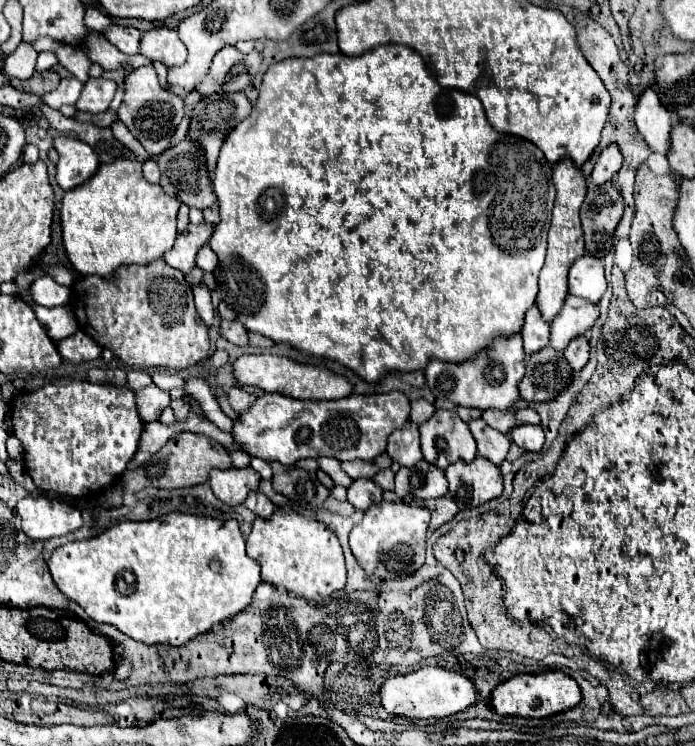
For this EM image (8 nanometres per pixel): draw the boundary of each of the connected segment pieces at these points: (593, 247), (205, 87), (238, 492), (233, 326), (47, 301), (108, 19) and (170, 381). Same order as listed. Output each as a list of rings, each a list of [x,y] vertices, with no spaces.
[[[604,183],[588,191],[580,209],[586,253],[596,255],[598,259],[608,255],[612,247],[612,233],[622,217],[622,211],[622,195],[614,189],[612,183]]]
[[[222,47],[210,67],[210,73],[196,85],[202,95],[232,93],[246,89],[260,71],[262,55],[258,51],[240,53],[236,47]]]
[[[212,469],[210,471],[210,485],[214,495],[226,505],[240,505],[244,503],[250,491],[258,491],[260,475],[252,469]]]
[[[222,321],[220,323],[220,335],[228,341],[228,343],[232,343],[232,345],[246,345],[248,343],[248,339],[246,339],[246,329],[240,325],[240,323],[236,323],[236,321]]]
[[[42,275],[32,283],[32,297],[38,305],[44,305],[44,307],[66,305],[70,299],[70,289],[66,285],[60,285],[52,277]]]
[[[90,5],[86,9],[86,27],[90,27],[90,31],[102,33],[102,31],[106,31],[108,25],[116,25],[116,23],[114,23],[114,17],[108,15],[102,7]]]
[[[160,371],[160,373],[154,373],[152,375],[154,379],[154,385],[158,385],[160,389],[172,389],[172,387],[184,387],[184,379],[180,379],[176,373],[170,373],[170,371]]]

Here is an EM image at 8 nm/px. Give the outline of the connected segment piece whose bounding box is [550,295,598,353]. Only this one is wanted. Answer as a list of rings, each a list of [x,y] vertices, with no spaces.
[[[568,295],[562,311],[550,325],[550,345],[562,353],[572,339],[586,335],[596,323],[596,319],[598,319],[598,305]]]

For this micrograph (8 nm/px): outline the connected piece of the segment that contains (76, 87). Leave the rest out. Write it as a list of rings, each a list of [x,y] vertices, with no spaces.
[[[74,77],[62,79],[62,83],[54,91],[46,93],[42,97],[42,101],[54,109],[60,109],[62,105],[74,105],[78,101],[80,91],[82,91],[82,83],[78,79],[74,79]]]

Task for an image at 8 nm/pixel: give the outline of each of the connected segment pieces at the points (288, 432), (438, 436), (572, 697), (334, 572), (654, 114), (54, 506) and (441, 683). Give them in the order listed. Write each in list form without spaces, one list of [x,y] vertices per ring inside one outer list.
[[[390,391],[384,395],[350,395],[336,401],[298,401],[276,393],[266,393],[264,397],[256,399],[256,403],[240,415],[238,421],[234,421],[234,439],[246,447],[246,453],[252,457],[262,459],[276,459],[284,465],[292,465],[298,459],[306,457],[334,457],[338,461],[350,461],[350,459],[362,459],[370,461],[386,451],[386,441],[392,431],[404,427],[410,419],[410,401],[400,391]]]
[[[438,409],[426,423],[420,425],[424,459],[440,469],[456,461],[468,463],[476,459],[476,441],[468,425],[452,411]]]
[[[546,671],[538,675],[516,675],[508,679],[506,683],[498,685],[492,693],[492,707],[498,715],[514,715],[514,717],[526,717],[526,719],[544,719],[552,717],[556,713],[564,713],[582,701],[582,691],[578,683],[564,675],[562,671]]]
[[[288,505],[276,509],[270,519],[256,517],[246,539],[246,553],[258,561],[262,581],[284,587],[306,601],[320,603],[346,585],[346,561],[336,533],[320,521],[294,513]]]
[[[646,89],[636,103],[636,125],[652,151],[670,151],[670,113],[662,107],[654,89]]]
[[[24,497],[16,505],[22,517],[22,531],[36,541],[68,535],[82,527],[82,515],[76,507],[48,497]]]
[[[422,667],[408,675],[390,677],[384,681],[380,695],[382,695],[382,705],[390,715],[408,717],[408,719],[444,719],[480,701],[480,693],[476,689],[474,679],[440,667]]]

